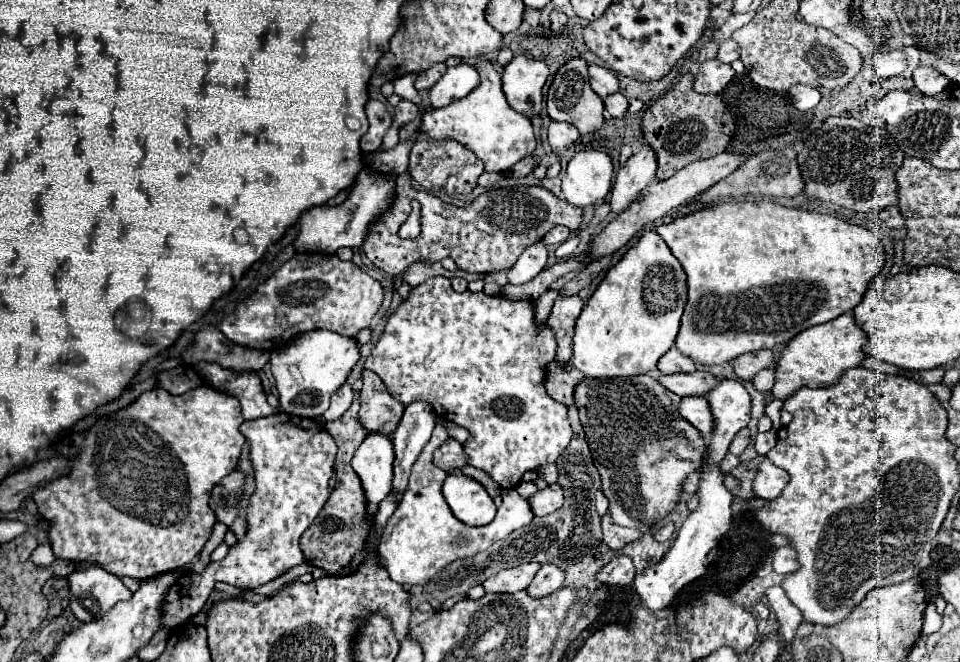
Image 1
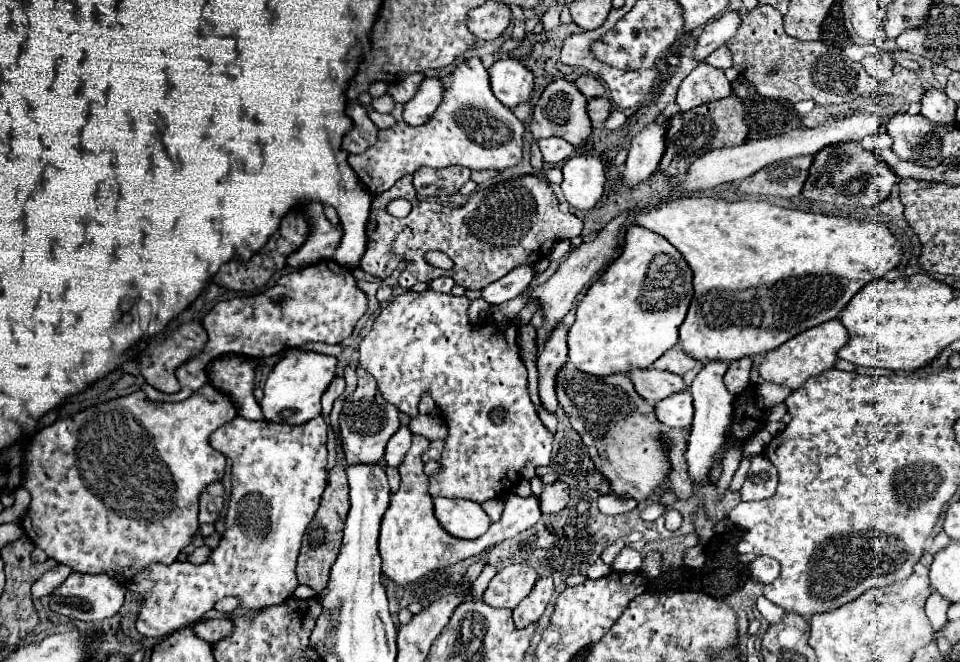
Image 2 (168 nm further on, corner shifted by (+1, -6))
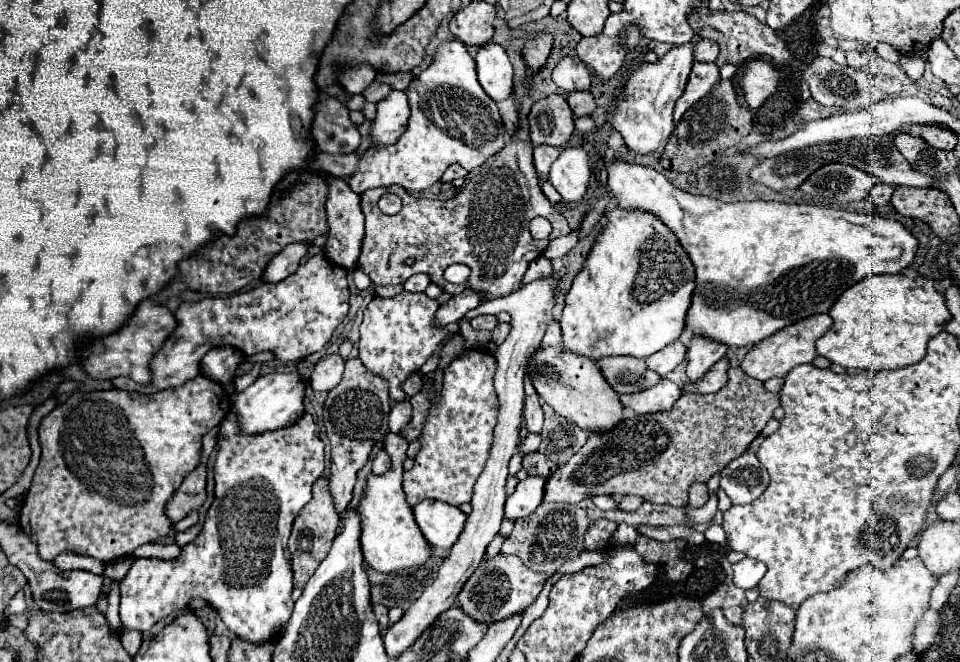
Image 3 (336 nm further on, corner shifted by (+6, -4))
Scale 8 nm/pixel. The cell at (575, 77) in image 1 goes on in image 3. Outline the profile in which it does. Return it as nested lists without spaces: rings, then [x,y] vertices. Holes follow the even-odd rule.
[[[549,95],[537,101],[527,119],[533,145],[553,145],[561,149],[575,131],[571,109],[561,95]]]

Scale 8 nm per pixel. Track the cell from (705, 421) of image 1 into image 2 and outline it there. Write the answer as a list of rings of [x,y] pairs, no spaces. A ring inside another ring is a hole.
[[[682,391],[680,395],[670,395],[668,399],[658,401],[656,403],[656,417],[666,427],[688,431],[692,427],[692,417],[694,417],[692,395],[688,395],[688,391]]]

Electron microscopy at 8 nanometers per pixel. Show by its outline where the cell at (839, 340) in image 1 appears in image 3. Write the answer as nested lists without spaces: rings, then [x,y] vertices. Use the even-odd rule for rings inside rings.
[[[819,313],[813,317],[807,317],[805,321],[797,321],[793,325],[787,325],[785,329],[779,329],[777,333],[773,333],[771,337],[765,337],[763,341],[759,341],[757,345],[753,345],[747,355],[741,361],[741,369],[759,381],[767,381],[771,377],[785,377],[793,367],[801,365],[801,363],[811,363],[817,353],[815,353],[815,341],[827,333],[827,329],[831,327],[831,317],[827,313]]]

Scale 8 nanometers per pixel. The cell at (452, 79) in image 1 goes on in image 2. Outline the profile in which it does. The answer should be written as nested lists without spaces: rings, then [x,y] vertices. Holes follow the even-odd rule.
[[[426,77],[420,85],[420,91],[406,103],[404,107],[404,121],[408,125],[422,125],[426,123],[440,105],[444,97],[444,83],[440,77]]]

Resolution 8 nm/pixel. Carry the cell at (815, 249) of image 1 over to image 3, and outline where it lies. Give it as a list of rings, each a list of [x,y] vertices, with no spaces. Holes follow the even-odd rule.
[[[613,159],[607,165],[607,185],[613,191],[619,207],[651,211],[663,219],[663,223],[679,237],[683,249],[691,257],[697,273],[697,287],[687,313],[685,331],[691,335],[699,333],[735,347],[751,347],[785,325],[815,313],[829,313],[837,297],[857,281],[869,275],[901,273],[905,267],[909,267],[919,245],[905,225],[881,215],[771,201],[721,203],[701,195],[681,193],[669,185],[663,173],[621,159]]]

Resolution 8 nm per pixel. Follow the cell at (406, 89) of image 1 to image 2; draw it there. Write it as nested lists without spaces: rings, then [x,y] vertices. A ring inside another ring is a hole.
[[[388,93],[372,101],[372,107],[374,107],[378,113],[390,113],[390,111],[394,109],[394,105],[396,105],[396,103],[394,103],[392,95],[388,95]]]

